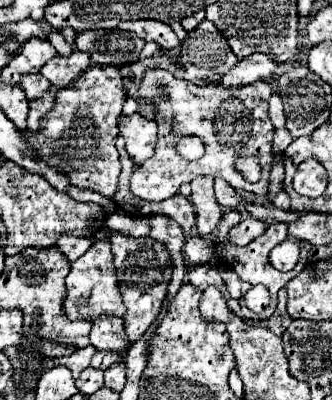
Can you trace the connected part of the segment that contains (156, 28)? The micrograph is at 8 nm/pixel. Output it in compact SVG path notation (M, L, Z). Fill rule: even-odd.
M138 19L138 21L120 21L118 27L134 31L136 35L144 37L146 41L156 41L156 43L160 43L162 49L172 49L172 47L180 45L176 33L166 23L158 23L152 19Z

